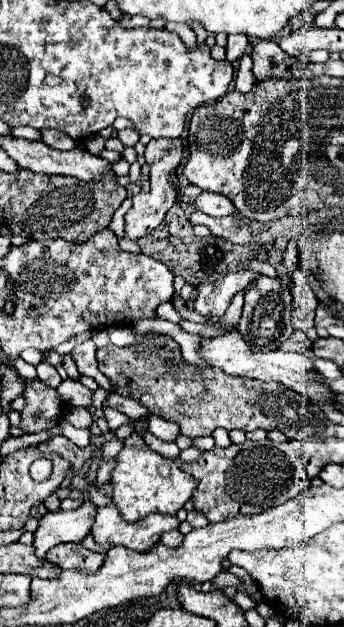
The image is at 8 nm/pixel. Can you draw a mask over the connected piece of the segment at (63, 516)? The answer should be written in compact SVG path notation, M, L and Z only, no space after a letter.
M85 500L77 510L71 512L47 512L39 520L39 528L35 532L33 544L37 556L43 558L49 548L63 542L83 542L83 538L91 532L95 514L97 506L91 500Z

